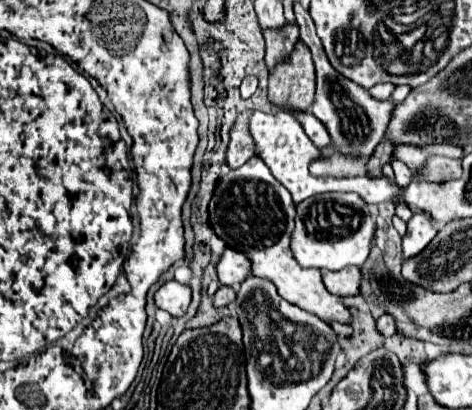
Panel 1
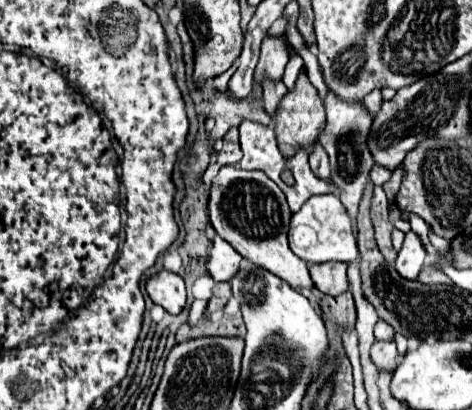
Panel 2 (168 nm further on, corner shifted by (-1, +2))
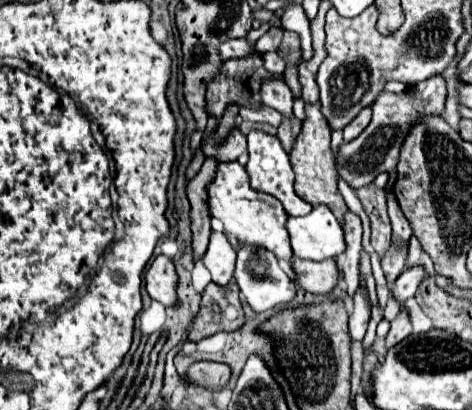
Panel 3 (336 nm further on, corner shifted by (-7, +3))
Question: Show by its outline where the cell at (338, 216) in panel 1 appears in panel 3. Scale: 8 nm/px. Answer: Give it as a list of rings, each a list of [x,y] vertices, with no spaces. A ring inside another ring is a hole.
[[[324,206],[312,208],[304,218],[288,218],[286,230],[290,234],[294,258],[326,260],[346,250],[342,228],[336,216]]]

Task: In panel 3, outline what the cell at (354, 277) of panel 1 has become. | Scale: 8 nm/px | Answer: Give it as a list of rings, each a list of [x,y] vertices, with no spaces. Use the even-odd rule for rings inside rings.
[[[292,260],[292,270],[296,274],[296,286],[312,294],[330,294],[334,286],[340,282],[340,270],[334,260]]]

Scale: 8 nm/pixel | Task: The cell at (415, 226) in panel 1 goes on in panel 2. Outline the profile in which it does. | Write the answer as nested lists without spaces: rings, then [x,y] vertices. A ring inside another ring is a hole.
[[[408,231],[406,239],[402,243],[402,249],[398,251],[398,259],[396,259],[394,267],[402,277],[416,279],[422,269],[424,257],[426,257],[426,249],[424,249],[422,239],[414,231]]]

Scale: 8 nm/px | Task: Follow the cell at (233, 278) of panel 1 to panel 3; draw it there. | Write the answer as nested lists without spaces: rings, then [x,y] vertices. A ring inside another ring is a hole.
[[[212,232],[210,234],[210,244],[204,254],[204,266],[212,274],[212,282],[218,286],[224,286],[232,280],[232,264],[234,264],[234,248],[226,240],[222,232]]]

